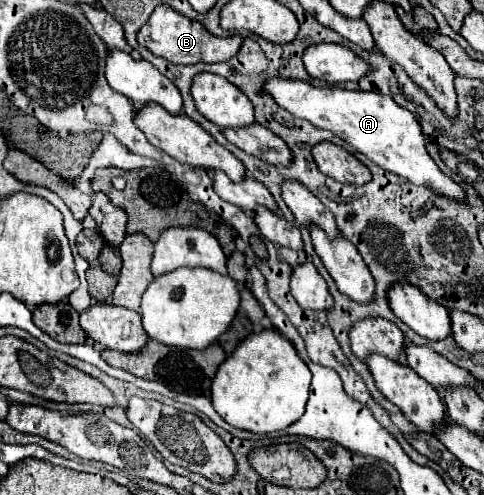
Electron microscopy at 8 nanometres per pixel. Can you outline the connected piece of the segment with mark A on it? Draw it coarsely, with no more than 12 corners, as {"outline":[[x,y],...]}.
{"outline":[[269,78],[293,116],[383,170],[463,200],[391,96]]}

